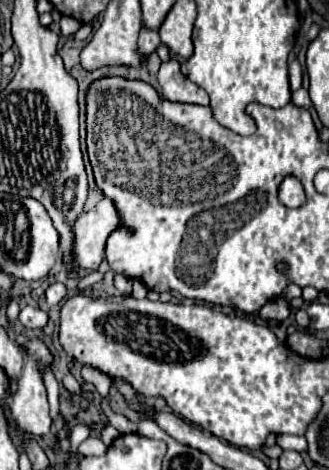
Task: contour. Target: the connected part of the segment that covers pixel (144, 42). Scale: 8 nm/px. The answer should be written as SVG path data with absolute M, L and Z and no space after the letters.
M143 27L141 29L141 35L139 35L139 51L141 51L141 55L149 55L149 53L153 53L155 49L157 49L157 45L159 45L159 33L155 31L155 29L149 29L149 27Z

